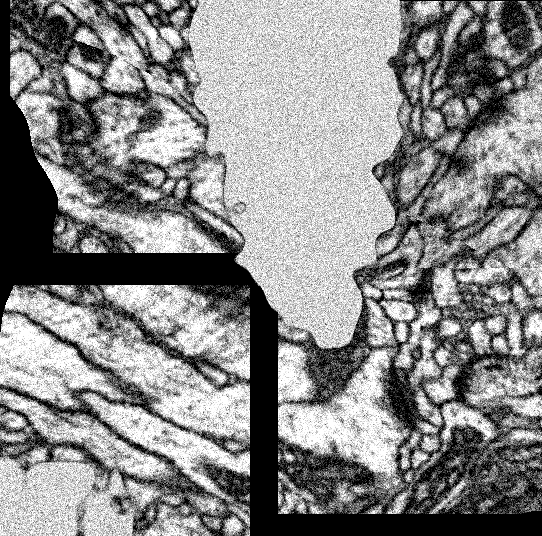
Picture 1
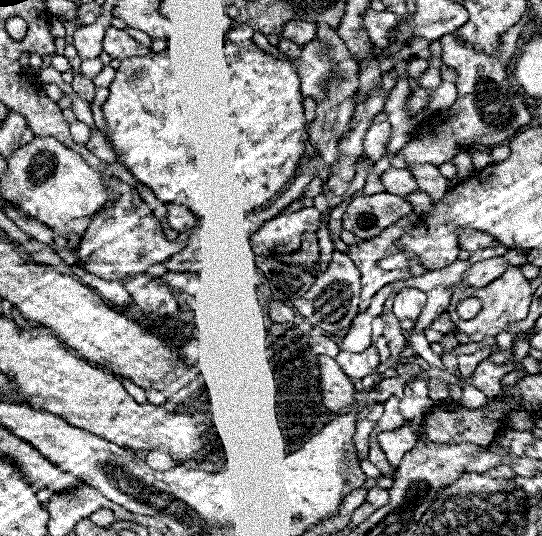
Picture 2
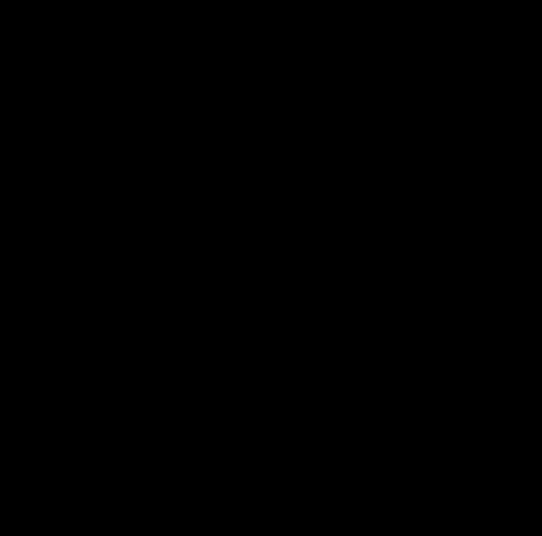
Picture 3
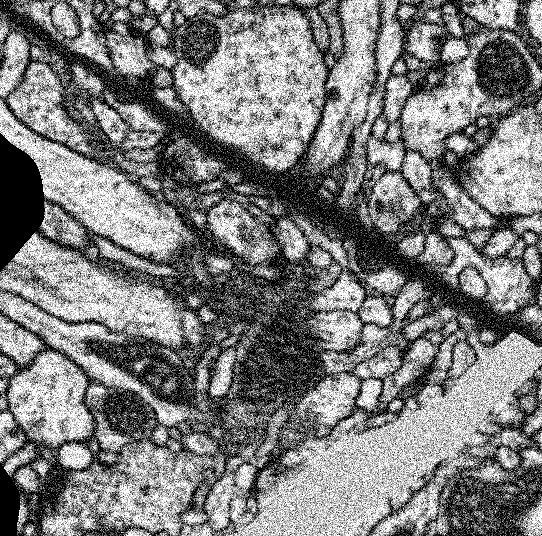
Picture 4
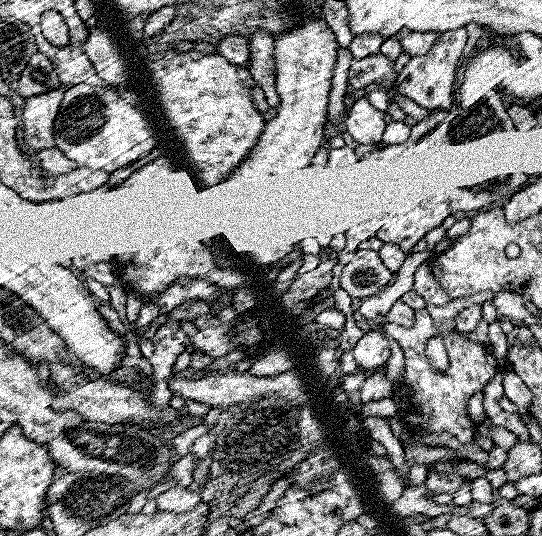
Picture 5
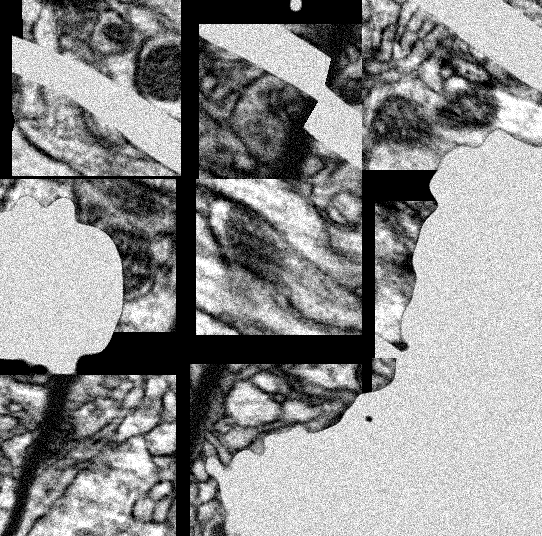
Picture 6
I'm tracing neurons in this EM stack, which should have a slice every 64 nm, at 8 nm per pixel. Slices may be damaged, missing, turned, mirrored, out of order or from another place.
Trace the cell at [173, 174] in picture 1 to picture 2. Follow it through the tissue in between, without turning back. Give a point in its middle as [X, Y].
[78, 226]

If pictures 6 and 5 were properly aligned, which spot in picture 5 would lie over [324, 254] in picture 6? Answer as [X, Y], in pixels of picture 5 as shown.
[86, 331]

